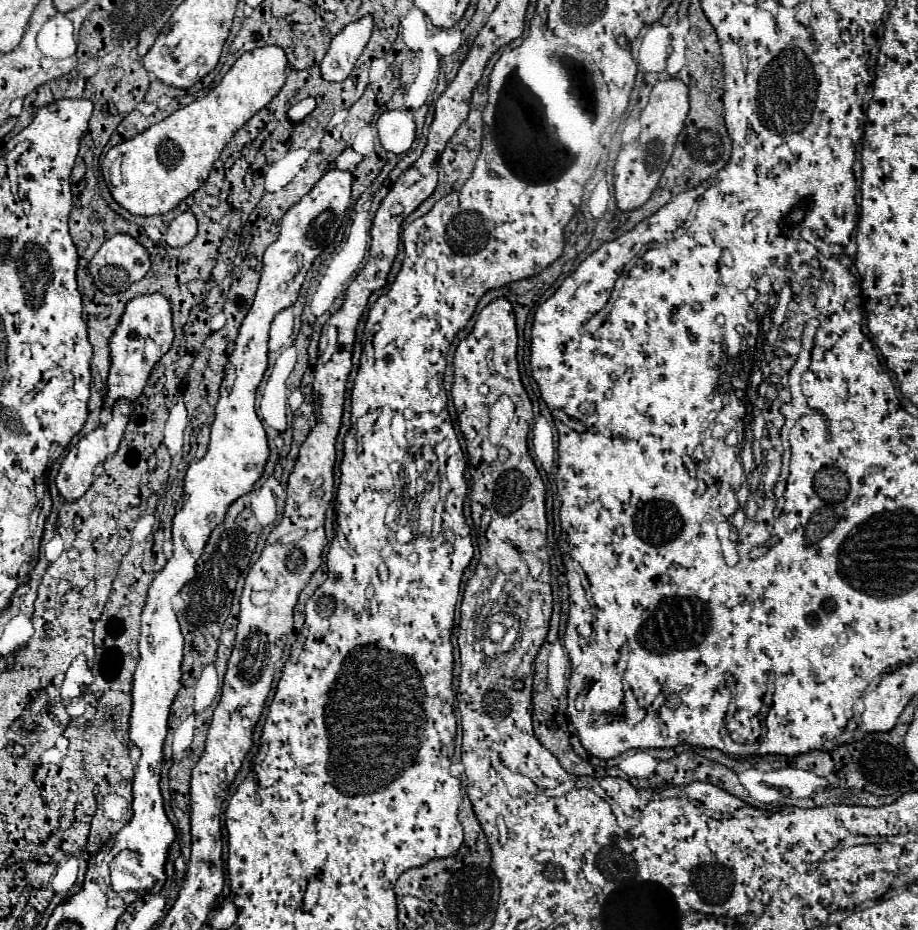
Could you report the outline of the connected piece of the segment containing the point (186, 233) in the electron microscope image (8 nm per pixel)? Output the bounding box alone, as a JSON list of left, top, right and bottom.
[165,213,197,247]

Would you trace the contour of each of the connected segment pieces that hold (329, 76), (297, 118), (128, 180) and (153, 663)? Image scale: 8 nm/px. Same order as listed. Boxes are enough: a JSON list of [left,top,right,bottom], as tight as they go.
[[319,17,373,81],[287,97,315,125],[101,45,287,217],[105,169,353,869]]

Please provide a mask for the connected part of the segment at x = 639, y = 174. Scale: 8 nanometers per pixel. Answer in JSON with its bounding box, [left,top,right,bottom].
[615,79,689,211]

